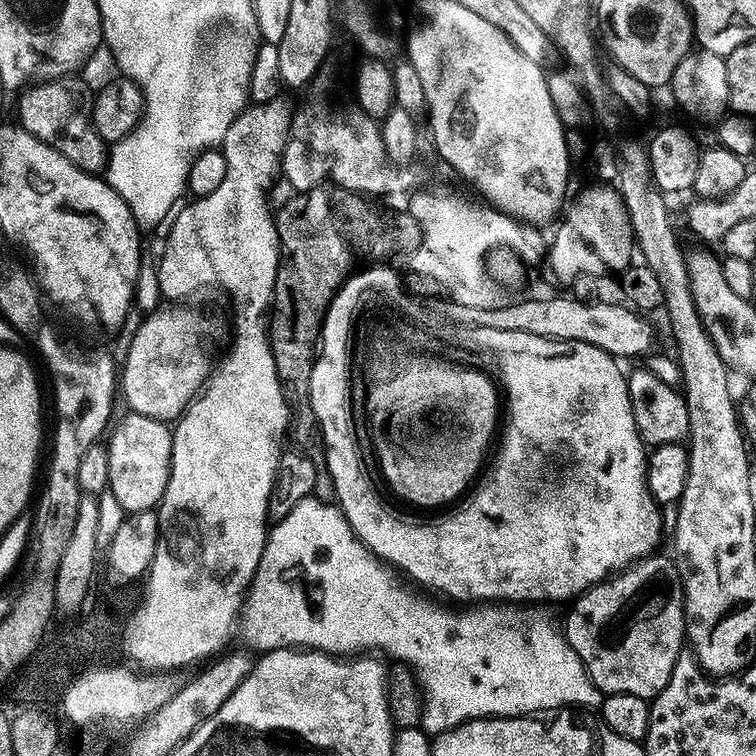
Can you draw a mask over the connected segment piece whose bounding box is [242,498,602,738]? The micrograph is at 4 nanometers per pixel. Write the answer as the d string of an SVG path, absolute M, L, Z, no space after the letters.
M316 499L302 501L290 510L290 514L286 514L286 518L271 525L264 554L242 609L242 632L244 628L245 638L257 648L257 653L291 648L329 654L360 654L372 650L368 648L377 648L393 656L393 661L407 664L415 671L425 696L422 728L432 738L468 720L509 716L528 718L569 706L580 710L599 709L602 693L588 677L584 663L578 654L574 654L557 625L555 628L540 616L504 610L484 610L445 619L422 604L408 605L399 586L392 582L383 572L385 569L353 535L339 507Z

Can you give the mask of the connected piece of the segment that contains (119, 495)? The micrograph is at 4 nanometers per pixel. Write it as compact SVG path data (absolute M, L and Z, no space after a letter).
M128 414L128 417L111 429L106 440L110 458L108 492L116 504L128 514L150 512L164 499L168 475L172 469L172 428L163 420L149 416Z

